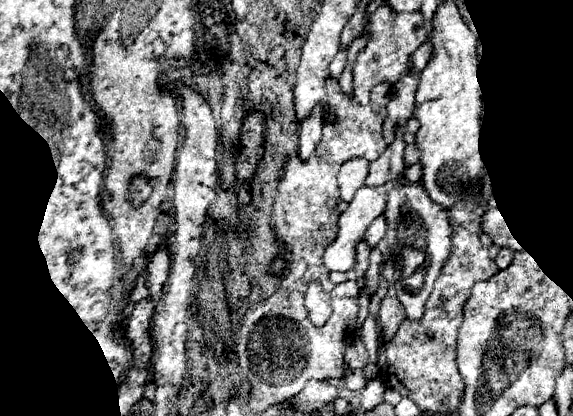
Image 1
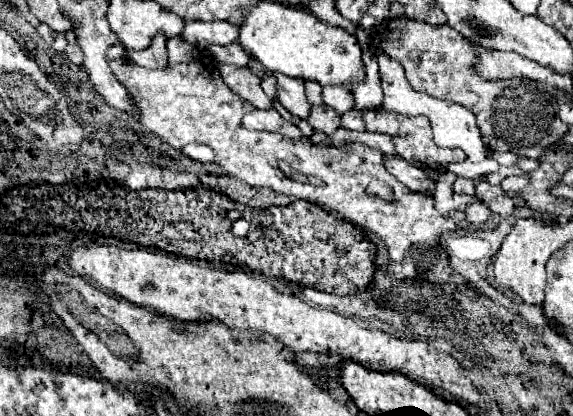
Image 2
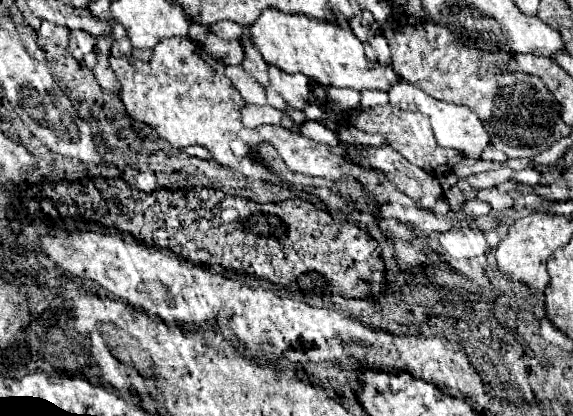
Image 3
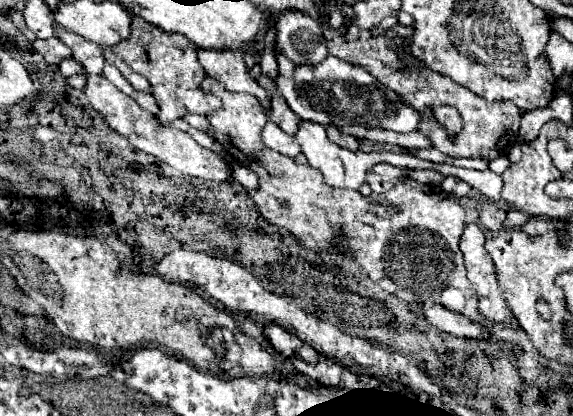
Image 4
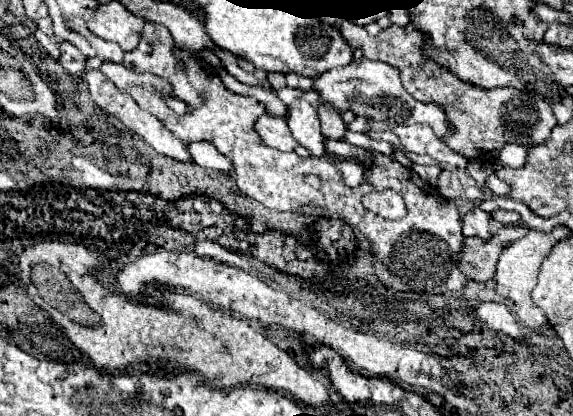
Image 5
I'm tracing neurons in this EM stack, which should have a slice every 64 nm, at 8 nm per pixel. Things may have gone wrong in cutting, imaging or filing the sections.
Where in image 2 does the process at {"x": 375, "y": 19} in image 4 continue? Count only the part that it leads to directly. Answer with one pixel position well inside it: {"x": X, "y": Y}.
{"x": 354, "y": 7}

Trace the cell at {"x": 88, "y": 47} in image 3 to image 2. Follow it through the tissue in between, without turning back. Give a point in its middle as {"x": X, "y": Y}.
{"x": 73, "y": 54}

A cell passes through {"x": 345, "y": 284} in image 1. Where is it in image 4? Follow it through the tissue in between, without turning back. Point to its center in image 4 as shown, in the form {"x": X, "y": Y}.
{"x": 383, "y": 176}

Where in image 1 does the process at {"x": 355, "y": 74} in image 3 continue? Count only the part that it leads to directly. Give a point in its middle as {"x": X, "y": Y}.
{"x": 449, "y": 97}

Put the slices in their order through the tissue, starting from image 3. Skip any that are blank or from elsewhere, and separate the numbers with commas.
3, 2, 5, 1, 4

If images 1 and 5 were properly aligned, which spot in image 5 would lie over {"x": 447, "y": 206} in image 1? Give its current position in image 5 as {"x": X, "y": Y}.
{"x": 333, "y": 54}

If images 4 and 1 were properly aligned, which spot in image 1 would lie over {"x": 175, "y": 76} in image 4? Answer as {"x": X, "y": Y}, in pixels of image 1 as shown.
{"x": 378, "y": 62}

